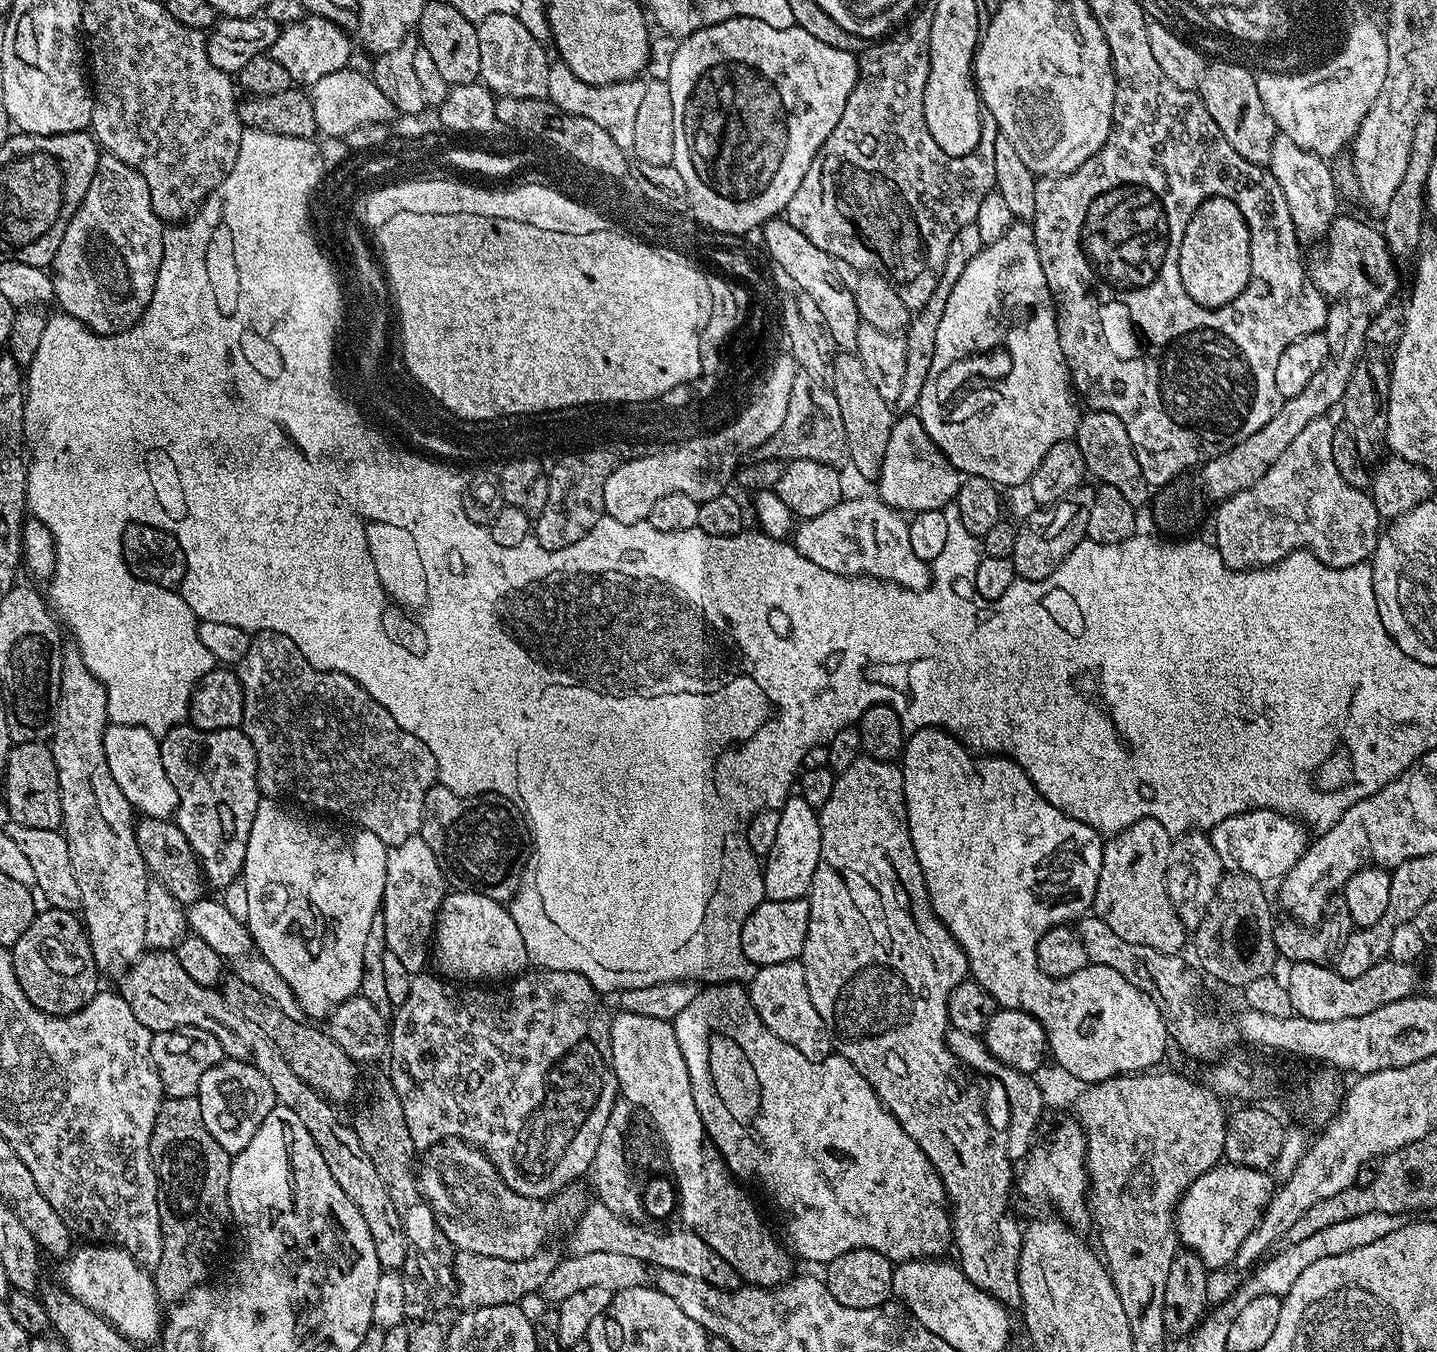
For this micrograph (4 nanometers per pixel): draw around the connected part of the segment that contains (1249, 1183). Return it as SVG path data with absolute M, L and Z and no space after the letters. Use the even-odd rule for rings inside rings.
M1225 1163L1209 1169L1188 1188L1192 1204L1184 1208L1184 1232L1188 1232L1188 1228L1196 1228L1196 1248L1204 1252L1209 1269L1223 1269L1231 1265L1243 1239L1259 1223L1262 1213L1260 1176L1255 1168Z

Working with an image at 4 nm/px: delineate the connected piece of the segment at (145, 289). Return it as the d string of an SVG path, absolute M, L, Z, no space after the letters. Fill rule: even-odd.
M107 154L101 155L100 165L96 168L96 173L92 176L92 181L88 184L88 189L83 190L81 195L81 205L76 209L74 218L66 226L66 230L59 237L60 245L56 251L56 256L52 259L50 265L50 275L52 278L52 290L55 303L60 303L67 315L73 316L76 320L81 320L87 328L92 328L96 332L105 334L110 332L119 332L123 329L132 327L140 318L145 304L152 297L152 287L156 281L156 266L160 263L160 245L162 243L162 220L156 215L150 202L150 194L146 182L141 178L139 171L135 167L123 164L116 156Z

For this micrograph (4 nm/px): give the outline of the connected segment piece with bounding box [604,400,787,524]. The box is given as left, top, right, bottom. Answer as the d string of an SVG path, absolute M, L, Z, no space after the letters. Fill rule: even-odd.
M756 400L743 419L723 435L715 439L697 440L693 444L684 444L672 455L651 455L648 458L628 458L625 464L617 463L612 473L606 478L604 487L604 511L619 524L636 524L639 520L647 520L650 506L658 502L665 494L681 492L690 494L690 498L701 502L725 495L724 488L734 476L734 466L741 463L751 450L759 450L769 438L782 426L782 418L787 408L764 408L764 400Z

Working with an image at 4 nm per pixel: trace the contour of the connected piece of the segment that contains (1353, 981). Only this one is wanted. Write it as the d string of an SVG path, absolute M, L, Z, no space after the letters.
M1385 958L1380 963L1370 966L1358 978L1342 978L1335 967L1323 963L1302 962L1289 967L1286 983L1293 1013L1315 1022L1333 1022L1342 1018L1358 1018L1377 1010L1387 1003L1405 999L1417 991L1415 963L1406 960Z

